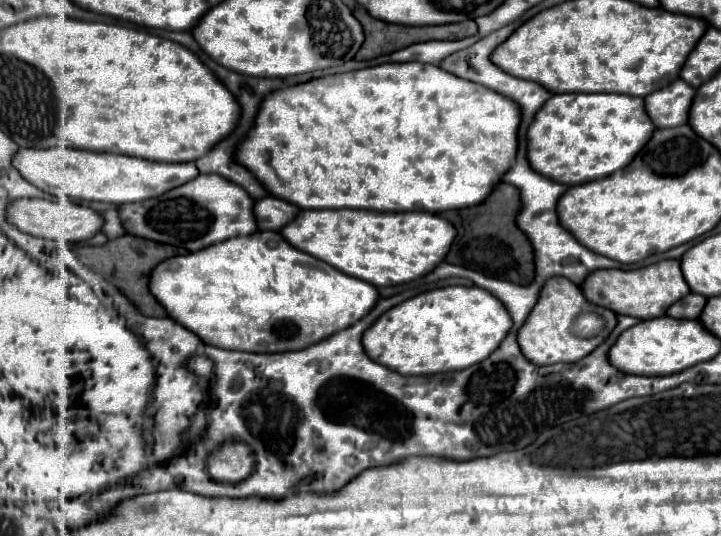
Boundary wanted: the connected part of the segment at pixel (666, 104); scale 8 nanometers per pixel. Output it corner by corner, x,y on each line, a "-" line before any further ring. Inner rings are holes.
682,79
670,83
660,91
654,91
644,99
648,115
652,115
652,123
656,123
656,127
678,127
680,123
688,123
694,95
694,87

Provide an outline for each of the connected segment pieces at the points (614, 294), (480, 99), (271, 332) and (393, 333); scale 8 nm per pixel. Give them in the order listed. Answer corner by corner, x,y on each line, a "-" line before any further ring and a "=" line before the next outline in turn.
678,259
660,261
642,269
600,269
588,275
582,283
582,291
588,301
600,307
608,307
618,315
630,315
636,319
652,319
666,315
668,307
680,301
684,295
690,295
688,283
684,283
684,275
680,271
=
384,63
360,71
328,75
316,81
308,81
296,87
272,91
264,97
260,105
260,113
256,115
256,123
250,129
248,137
238,147
238,161
250,169
270,195
286,199
288,203
296,203
300,209
306,207
328,207
328,205
306,205
306,203
330,203
330,209
370,209
370,211
414,211
426,209
430,213
448,211
448,209
464,209
482,203
492,195
492,189
500,183
502,175
512,169
516,147
518,147
518,125
520,125
520,107
512,103
512,99
504,99
504,95
496,95
496,91
488,91
488,87
480,87
478,83
460,79
436,65
428,63
=
256,231
220,241
196,253
170,257
152,271
150,291
164,305
168,317
196,333
204,343
250,353
280,353
310,347
336,331
352,327
352,323
374,309
380,297
374,285
344,275
332,265
292,247
276,231
=
442,287
434,291
420,293
390,311
386,311
362,337
362,345
366,349
366,355
400,373
400,375
438,375
438,373
450,373
450,371
462,371
470,365
482,363
496,351
496,347
504,341
504,335
512,329
512,317
508,315
506,307
496,299
492,293
480,289
480,287

